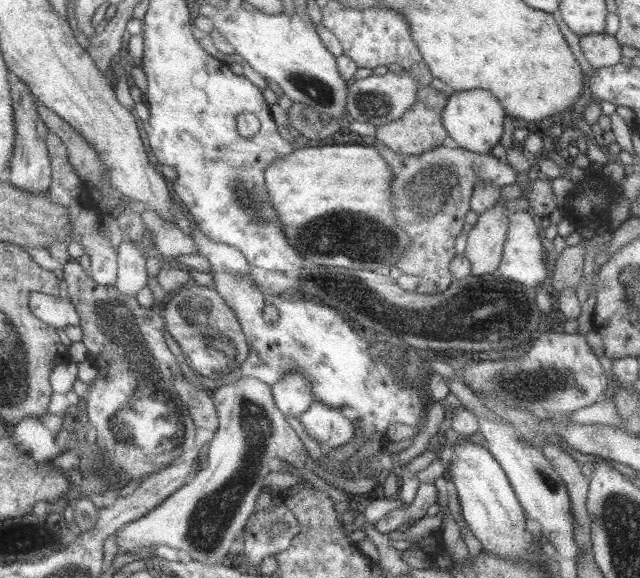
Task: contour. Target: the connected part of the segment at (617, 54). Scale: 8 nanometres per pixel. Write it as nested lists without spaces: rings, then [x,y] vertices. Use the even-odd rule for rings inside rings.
[[[604,32],[579,35],[578,44],[583,58],[593,69],[617,64],[621,58],[620,44],[613,35]]]

